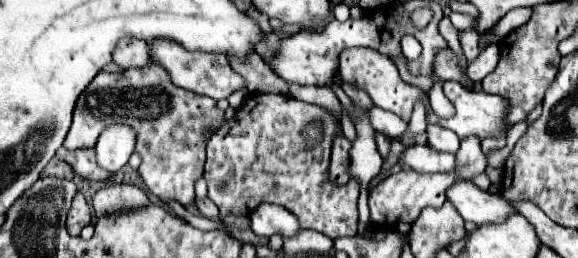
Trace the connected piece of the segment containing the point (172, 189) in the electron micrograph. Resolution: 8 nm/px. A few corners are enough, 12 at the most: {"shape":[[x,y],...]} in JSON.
{"shape":[[162,66],[100,72],[64,148],[110,124],[138,134],[140,178],[162,202],[194,202],[206,142],[224,122]]}

